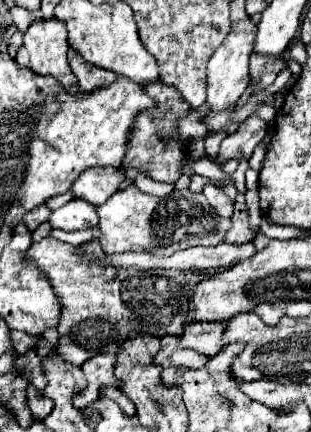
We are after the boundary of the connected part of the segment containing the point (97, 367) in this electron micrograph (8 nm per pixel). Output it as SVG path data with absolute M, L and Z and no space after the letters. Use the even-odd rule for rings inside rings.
M103 354L103 356L93 356L91 360L87 360L81 370L83 370L83 376L87 380L87 388L77 394L73 398L73 404L77 408L87 408L89 404L93 404L97 398L99 398L99 390L103 386L119 386L119 378L115 378L113 374L113 368L115 368L115 354Z

